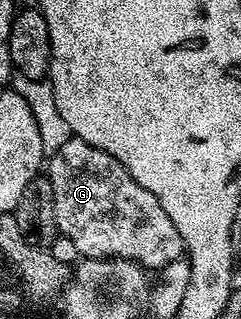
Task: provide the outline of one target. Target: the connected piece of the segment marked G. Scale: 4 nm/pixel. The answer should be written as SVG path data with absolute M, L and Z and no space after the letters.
M73 137L62 149L51 152L46 174L54 189L59 234L74 241L81 257L129 259L145 269L159 269L185 254L182 237L174 229L174 221L166 217L166 209L158 205L158 197L150 189L142 189L110 153Z

